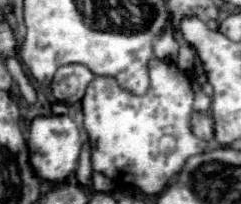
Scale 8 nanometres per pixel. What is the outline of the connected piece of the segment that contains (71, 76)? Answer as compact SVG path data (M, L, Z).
M63 65L59 67L51 83L53 97L59 103L79 103L93 79L93 71L89 71L89 67L85 65Z

